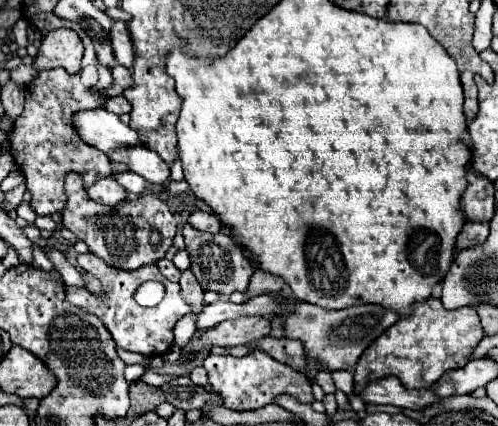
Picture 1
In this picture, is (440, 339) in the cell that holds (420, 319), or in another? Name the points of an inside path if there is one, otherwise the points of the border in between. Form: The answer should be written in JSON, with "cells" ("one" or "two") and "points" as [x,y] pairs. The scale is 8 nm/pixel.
{"cells":"one","points":[[427,336]]}

